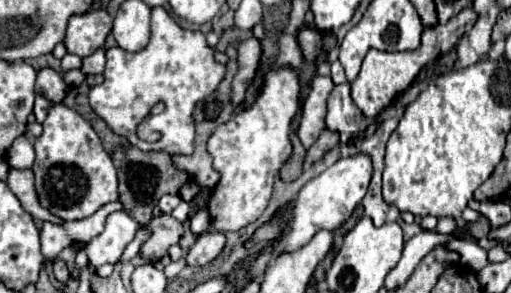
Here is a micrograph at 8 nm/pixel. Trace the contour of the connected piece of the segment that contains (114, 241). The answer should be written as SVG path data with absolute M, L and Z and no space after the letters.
M126 211L110 213L104 231L86 243L86 255L94 267L104 263L118 263L122 251L134 239L140 223L132 219Z

